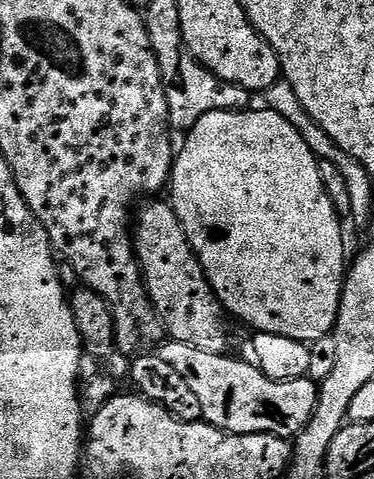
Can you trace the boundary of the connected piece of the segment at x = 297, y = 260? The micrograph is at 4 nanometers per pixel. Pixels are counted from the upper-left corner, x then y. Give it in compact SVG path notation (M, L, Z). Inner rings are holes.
M270 110L251 111L210 112L191 127L191 131L186 133L184 140L187 141L184 142L183 149L178 149L171 166L169 203L185 230L187 241L199 259L199 265L203 268L211 289L232 317L235 315L237 319L244 320L256 333L268 332L304 342L325 338L334 333L337 310L343 293L343 278L349 267L349 255L347 256L347 248L343 245L343 228L339 225L342 224L341 217L335 213L333 202L329 202L329 194L325 194L325 186L319 173L319 160L315 151L305 144L305 138L301 138L301 134L279 113Z

